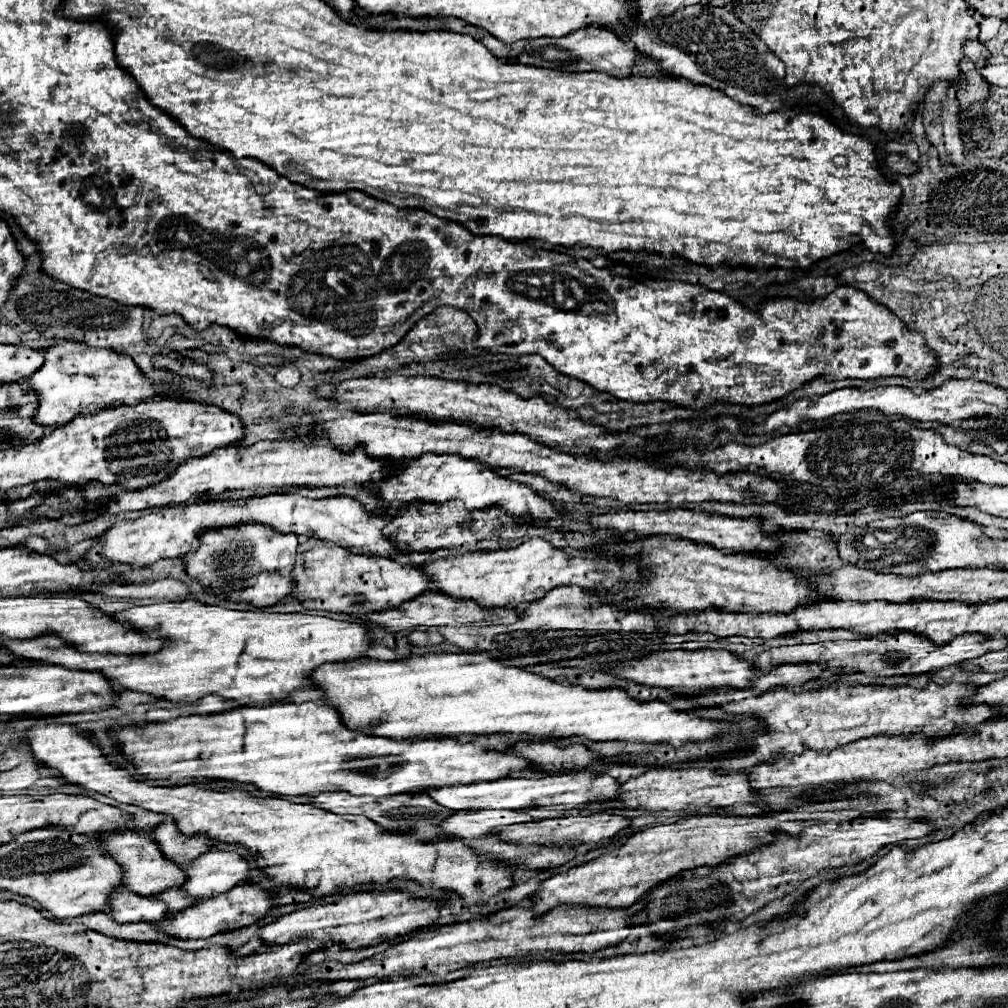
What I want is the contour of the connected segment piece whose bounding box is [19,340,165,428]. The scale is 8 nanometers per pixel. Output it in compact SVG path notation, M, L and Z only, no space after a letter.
M55 340L55 344L51 344L43 352L43 366L35 370L31 378L19 382L21 386L31 388L39 398L35 422L39 422L41 426L57 428L65 426L81 414L91 414L95 410L121 404L137 404L163 396L165 386L157 386L127 354L109 348L91 348L87 342L79 340Z

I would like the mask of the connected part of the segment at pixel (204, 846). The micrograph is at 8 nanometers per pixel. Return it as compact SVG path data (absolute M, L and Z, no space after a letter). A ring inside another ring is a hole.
M167 816L155 830L153 840L159 844L163 854L177 862L181 868L187 868L195 858L215 848L213 840L207 834L179 834L179 828L171 816Z

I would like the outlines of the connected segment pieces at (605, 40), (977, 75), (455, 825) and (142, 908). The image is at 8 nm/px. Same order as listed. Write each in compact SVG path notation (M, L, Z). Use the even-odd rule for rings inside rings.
M581 28L575 30L563 38L537 38L529 40L523 54L517 58L521 64L529 66L541 66L541 68L555 68L563 72L587 72L597 70L605 72L615 78L627 78L633 74L633 68L637 66L637 48L633 42L621 40L613 30L609 28Z
M963 58L959 62L959 68L961 68L963 78L957 84L957 100L959 100L961 108L967 110L971 104L989 98L989 84L985 82L981 72L973 66L973 62L969 58Z
M459 810L441 822L443 832L455 838L481 838L493 832L499 826L531 822L533 818L527 812L517 810Z
M121 890L111 896L109 912L115 922L161 922L167 918L167 906L159 898L139 896L129 890Z

